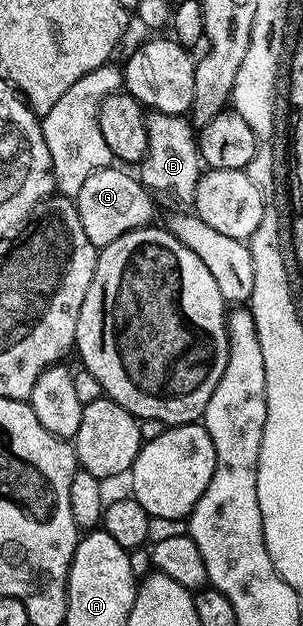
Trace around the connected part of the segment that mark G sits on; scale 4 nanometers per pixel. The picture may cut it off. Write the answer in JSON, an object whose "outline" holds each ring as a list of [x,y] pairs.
{"outline":[[[109,167],[97,170],[84,181],[76,204],[80,223],[84,223],[84,231],[88,239],[96,246],[104,246],[120,239],[133,229],[143,228],[155,220],[152,193],[137,176],[129,177],[122,169]]]}

